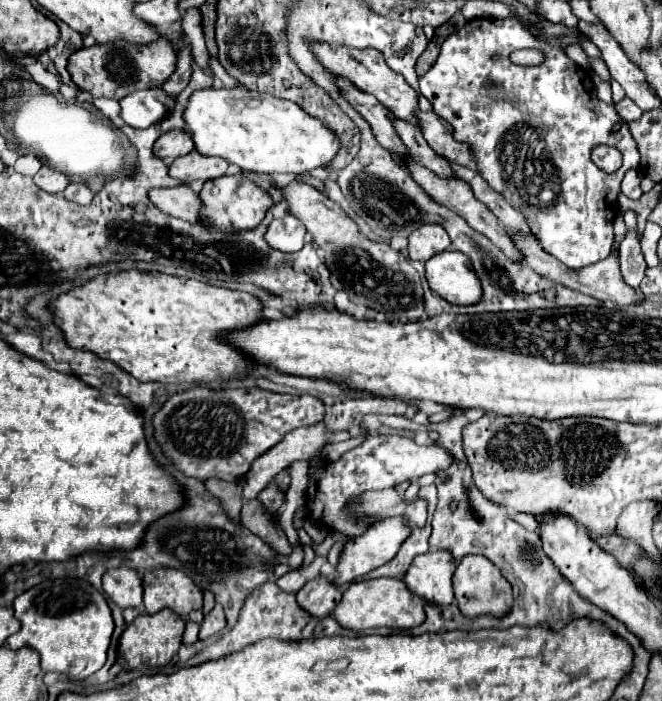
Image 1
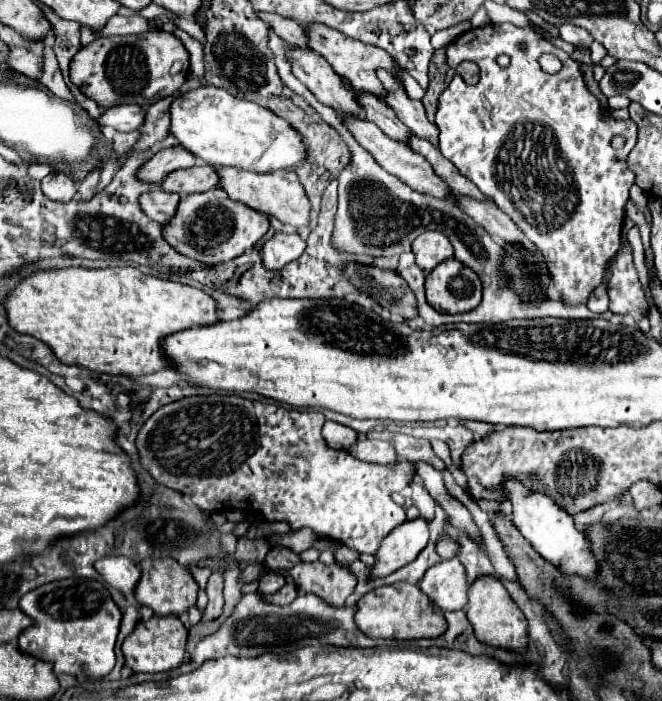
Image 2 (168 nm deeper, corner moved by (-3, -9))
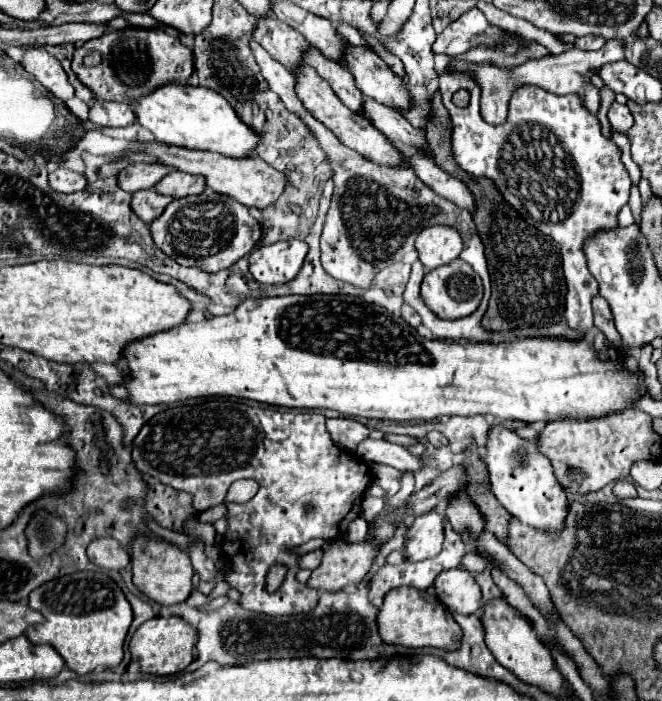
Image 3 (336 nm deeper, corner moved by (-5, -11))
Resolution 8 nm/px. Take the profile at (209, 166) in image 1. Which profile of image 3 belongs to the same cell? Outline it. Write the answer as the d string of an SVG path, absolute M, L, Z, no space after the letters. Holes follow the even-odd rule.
M172 170L170 174L166 174L156 186L156 192L164 194L164 196L172 196L172 198L184 198L190 194L202 194L206 184L202 178L192 176L192 174L184 174L178 170Z

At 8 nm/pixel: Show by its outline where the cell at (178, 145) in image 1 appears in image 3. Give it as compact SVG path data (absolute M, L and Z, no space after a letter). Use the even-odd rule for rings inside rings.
M132 164L118 174L118 186L130 194L138 190L148 190L170 170L174 168L168 168L162 164Z

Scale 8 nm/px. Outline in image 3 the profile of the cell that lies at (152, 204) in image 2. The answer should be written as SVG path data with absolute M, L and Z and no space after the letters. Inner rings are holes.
M150 188L150 190L134 192L134 194L132 194L130 208L134 210L134 214L136 214L142 222L150 224L154 218L158 218L158 216L164 212L166 204L170 204L170 202L172 202L172 198L162 196L162 194L158 194L158 192L154 192L154 188Z

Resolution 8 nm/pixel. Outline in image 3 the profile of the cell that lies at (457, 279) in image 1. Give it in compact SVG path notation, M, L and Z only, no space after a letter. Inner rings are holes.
M456 258L454 262L440 266L432 272L428 272L422 280L422 300L424 304L440 318L462 318L470 312L474 312L482 300L482 280L480 276L466 264L464 260Z

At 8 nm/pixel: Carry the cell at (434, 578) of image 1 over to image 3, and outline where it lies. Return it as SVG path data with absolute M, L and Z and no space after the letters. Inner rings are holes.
M452 568L442 572L434 582L438 598L450 612L474 614L482 606L482 592L474 576L464 568Z

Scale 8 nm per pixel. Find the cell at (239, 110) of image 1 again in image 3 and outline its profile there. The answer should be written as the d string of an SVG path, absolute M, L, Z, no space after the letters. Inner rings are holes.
M166 84L134 102L136 122L148 128L158 142L192 150L210 150L224 156L254 156L258 136L242 124L222 94L190 84Z

